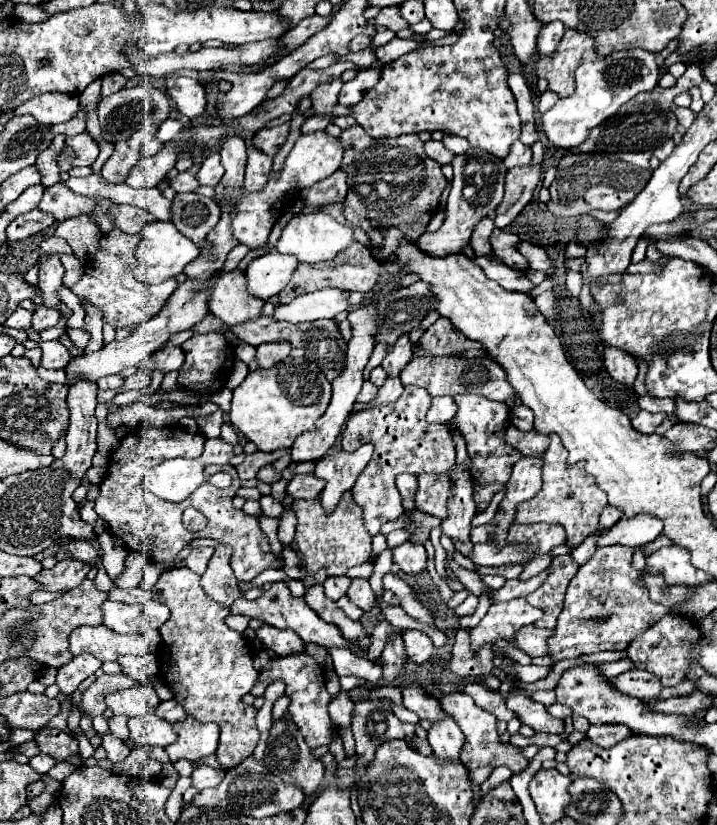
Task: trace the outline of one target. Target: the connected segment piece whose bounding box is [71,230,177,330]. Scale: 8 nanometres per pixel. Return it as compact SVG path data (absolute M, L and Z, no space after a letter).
M111 230L109 234L103 234L103 238L99 240L99 250L85 262L83 278L71 288L81 304L93 304L95 308L99 308L103 312L103 322L111 324L115 330L151 320L167 304L167 298L177 288L175 278L159 286L145 286L133 276L131 266L135 262L137 240L139 236L129 236L121 230Z

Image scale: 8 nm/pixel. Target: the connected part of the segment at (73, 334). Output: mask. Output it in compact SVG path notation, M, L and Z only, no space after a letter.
M69 327L67 329L67 335L73 344L78 348L84 349L87 345L87 342L89 341L89 334L81 329L73 329Z

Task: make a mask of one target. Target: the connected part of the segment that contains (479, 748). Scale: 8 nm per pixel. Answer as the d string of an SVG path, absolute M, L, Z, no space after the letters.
M453 692L449 696L443 696L441 700L441 706L445 712L449 712L455 722L459 724L461 732L465 734L465 744L463 744L463 754L459 756L461 762L467 766L467 770L475 770L475 768L481 768L481 766L491 766L491 768L499 768L499 766L507 766L511 770L511 776L523 772L527 766L529 766L529 760L523 758L521 754L521 748L513 746L513 744L501 744L499 738L497 738L497 728L495 728L495 722L497 718L489 712L485 712L483 708L475 706L475 702L463 694L463 692Z

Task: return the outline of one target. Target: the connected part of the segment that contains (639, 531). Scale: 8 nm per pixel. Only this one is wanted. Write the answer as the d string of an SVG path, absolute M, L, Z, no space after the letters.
M639 514L635 518L621 518L615 526L609 530L603 530L597 538L597 546L643 546L647 542L653 542L663 530L663 522L659 518L651 518L649 514Z

